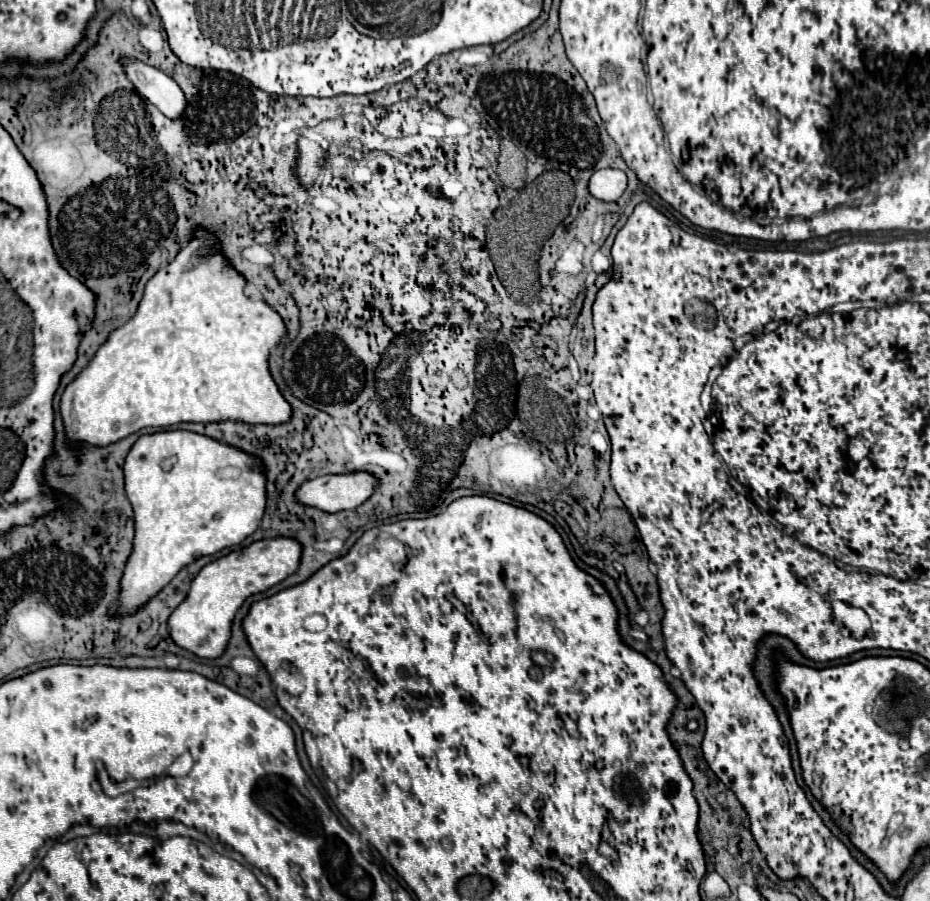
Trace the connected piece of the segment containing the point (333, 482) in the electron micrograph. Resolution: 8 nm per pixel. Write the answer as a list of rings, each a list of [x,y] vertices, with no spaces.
[[[368,471],[322,475],[306,481],[298,489],[296,497],[304,505],[312,505],[328,513],[338,513],[360,507],[366,499],[370,499],[378,485],[380,479]]]

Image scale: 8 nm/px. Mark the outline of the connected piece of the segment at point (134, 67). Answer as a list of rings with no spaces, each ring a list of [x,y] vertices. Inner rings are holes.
[[[124,59],[126,73],[138,93],[170,119],[186,117],[186,95],[170,75],[134,59]]]

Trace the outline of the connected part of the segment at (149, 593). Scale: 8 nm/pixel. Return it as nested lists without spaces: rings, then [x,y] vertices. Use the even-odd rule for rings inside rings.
[[[174,429],[142,435],[126,455],[124,479],[126,495],[134,507],[136,535],[134,551],[126,563],[120,583],[118,613],[130,613],[142,607],[194,559],[214,555],[226,547],[242,543],[258,529],[266,509],[266,475],[262,475],[258,459],[254,459],[254,455],[246,455],[246,451],[238,451],[238,447],[226,447],[226,443],[218,443],[218,439],[210,439],[208,435],[198,435],[194,431]],[[168,457],[174,457],[174,463],[166,471],[162,469],[162,461]]]

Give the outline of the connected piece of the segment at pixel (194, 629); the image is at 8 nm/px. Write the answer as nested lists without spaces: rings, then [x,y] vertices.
[[[274,537],[254,541],[248,547],[230,551],[228,555],[204,565],[200,573],[194,577],[188,597],[170,615],[168,625],[174,643],[192,651],[198,657],[222,655],[230,637],[232,617],[244,603],[244,599],[254,593],[266,591],[268,587],[292,575],[300,565],[300,557],[302,557],[302,543],[298,539]]]

